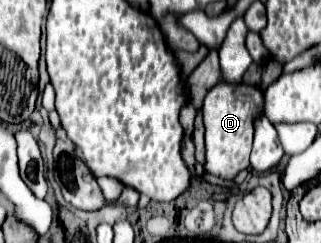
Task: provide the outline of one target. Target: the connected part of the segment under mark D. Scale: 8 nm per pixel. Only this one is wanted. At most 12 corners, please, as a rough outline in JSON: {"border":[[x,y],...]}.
{"border":[[217,84],[203,104],[205,170],[249,168],[257,86]]}

